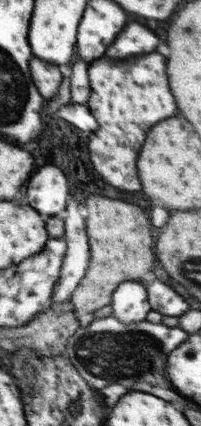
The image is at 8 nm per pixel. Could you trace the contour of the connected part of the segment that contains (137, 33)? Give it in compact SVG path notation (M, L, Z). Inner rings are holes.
M131 24L125 28L125 32L117 38L117 42L109 48L111 58L125 58L131 54L149 54L155 52L159 46L159 36L143 26L143 24Z

